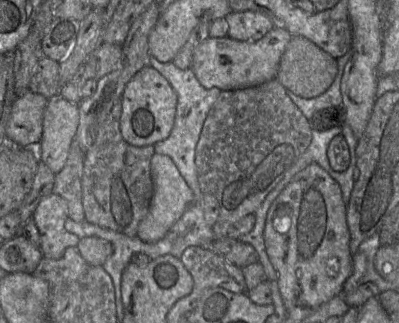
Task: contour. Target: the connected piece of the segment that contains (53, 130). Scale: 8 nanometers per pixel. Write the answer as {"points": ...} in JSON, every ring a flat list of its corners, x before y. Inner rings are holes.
{"points":[[60,96,48,100,44,111,42,138,36,147,36,152,39,162,44,162,54,174,60,172,66,164,78,124,78,104,69,102]]}

